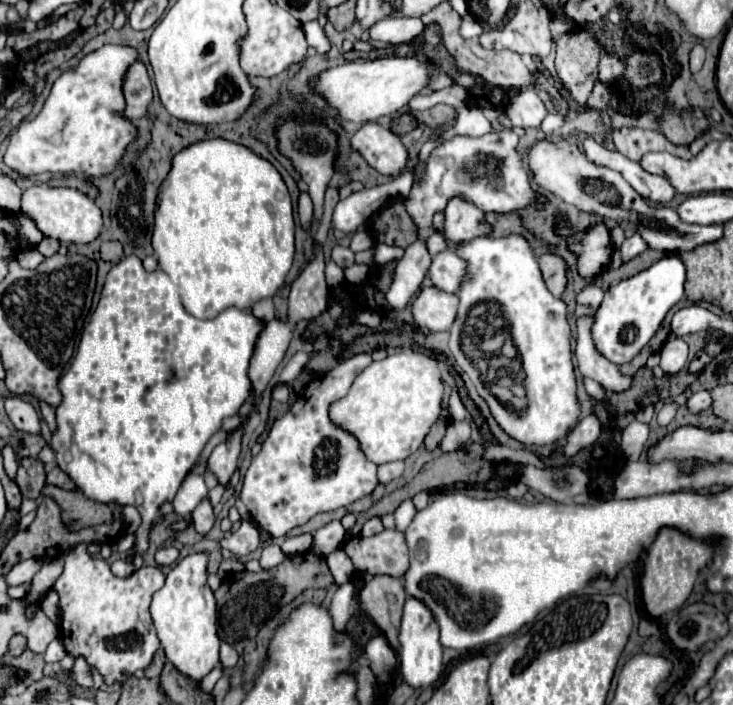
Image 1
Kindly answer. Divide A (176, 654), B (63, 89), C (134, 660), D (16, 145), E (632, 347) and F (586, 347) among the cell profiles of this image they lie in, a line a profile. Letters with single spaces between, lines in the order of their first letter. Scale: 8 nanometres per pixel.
A
B D
C
E
F

